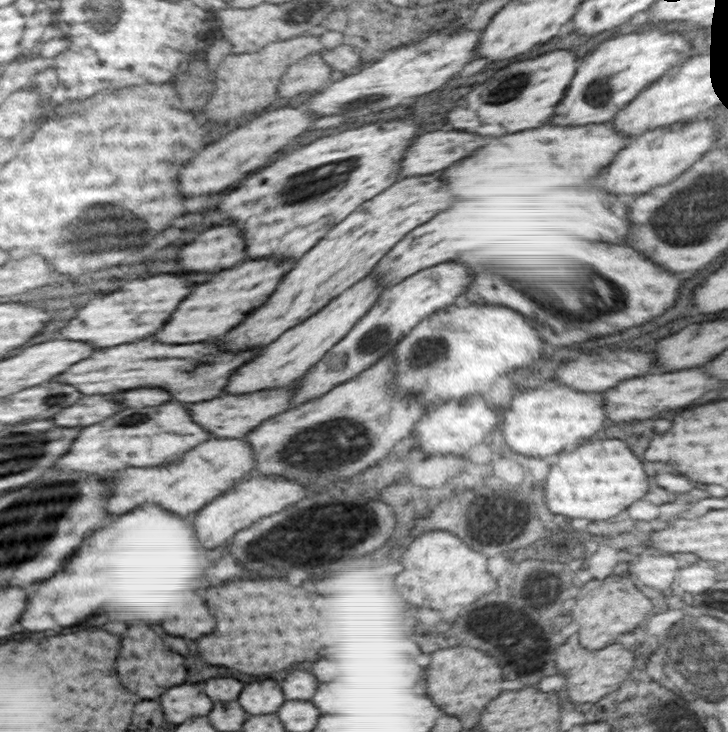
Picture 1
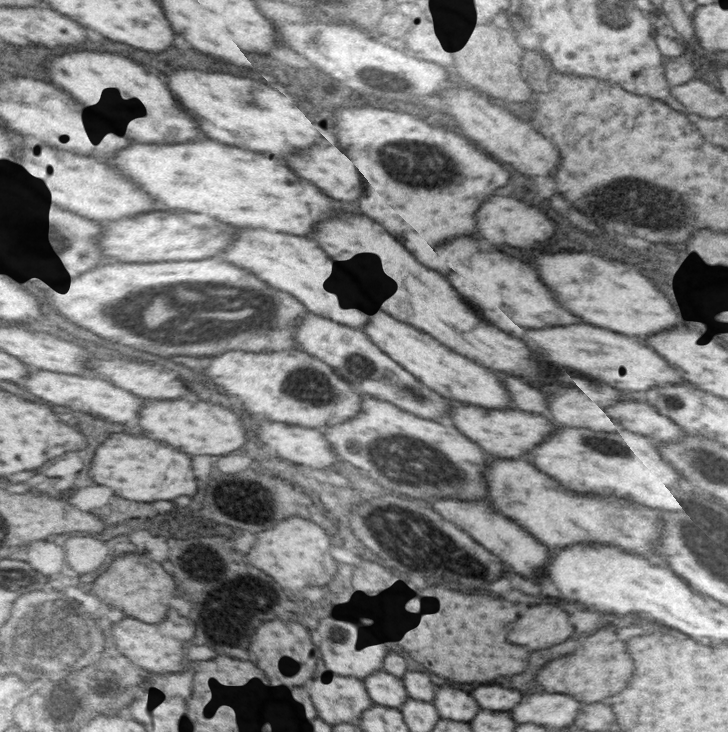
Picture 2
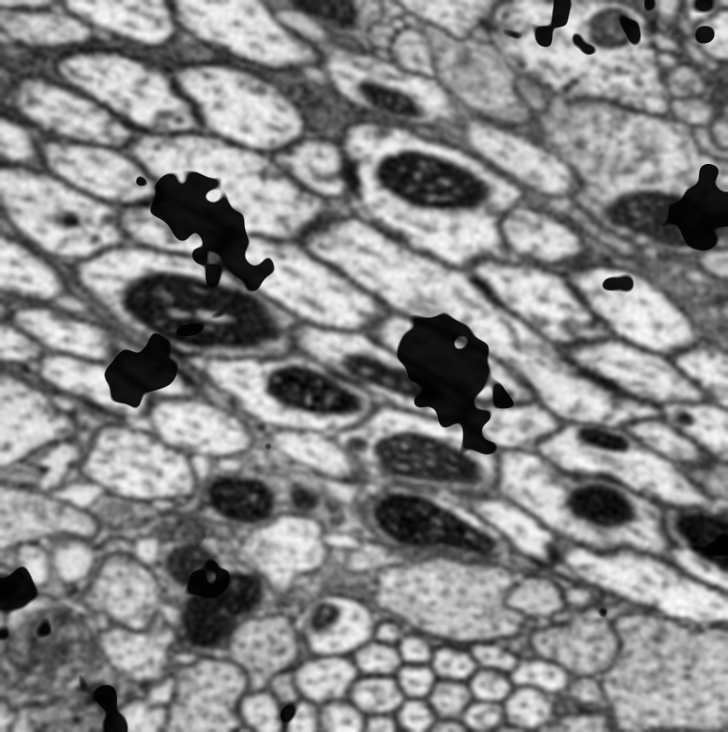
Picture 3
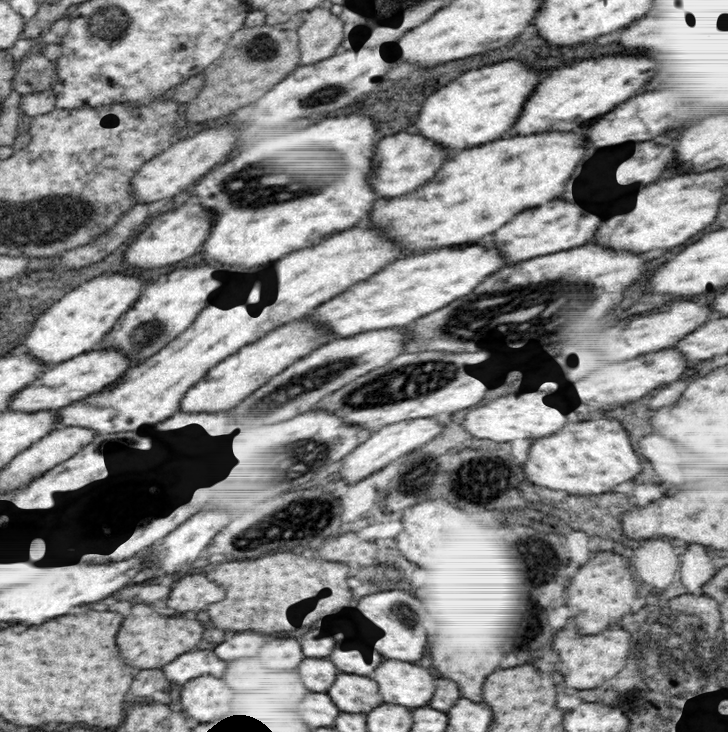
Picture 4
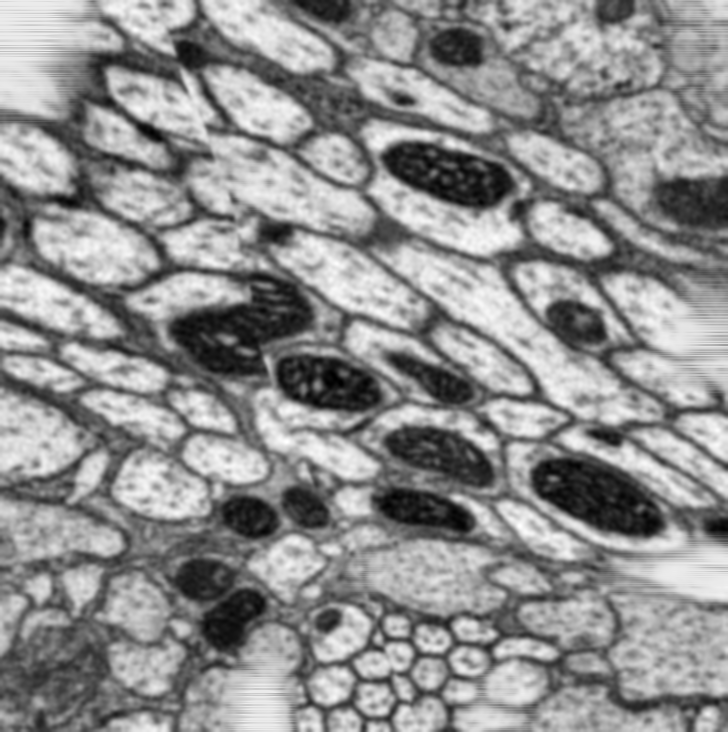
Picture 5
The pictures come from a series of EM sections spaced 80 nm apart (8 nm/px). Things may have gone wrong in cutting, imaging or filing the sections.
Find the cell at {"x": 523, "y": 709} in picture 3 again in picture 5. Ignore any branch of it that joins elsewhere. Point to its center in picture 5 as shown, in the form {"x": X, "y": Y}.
{"x": 520, "y": 683}

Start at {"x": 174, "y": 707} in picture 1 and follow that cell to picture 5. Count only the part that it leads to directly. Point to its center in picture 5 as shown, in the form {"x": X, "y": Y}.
{"x": 533, "y": 648}

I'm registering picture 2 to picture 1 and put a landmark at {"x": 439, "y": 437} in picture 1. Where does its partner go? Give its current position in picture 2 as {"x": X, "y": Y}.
{"x": 300, "y": 447}

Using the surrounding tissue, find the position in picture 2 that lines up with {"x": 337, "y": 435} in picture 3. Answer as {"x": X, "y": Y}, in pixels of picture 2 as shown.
{"x": 336, "y": 435}

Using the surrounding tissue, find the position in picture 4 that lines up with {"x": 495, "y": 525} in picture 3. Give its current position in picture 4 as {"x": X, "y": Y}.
{"x": 226, "y": 527}

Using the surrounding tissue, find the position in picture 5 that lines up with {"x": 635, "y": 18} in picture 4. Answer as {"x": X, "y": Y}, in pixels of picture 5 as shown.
{"x": 100, "y": 18}

